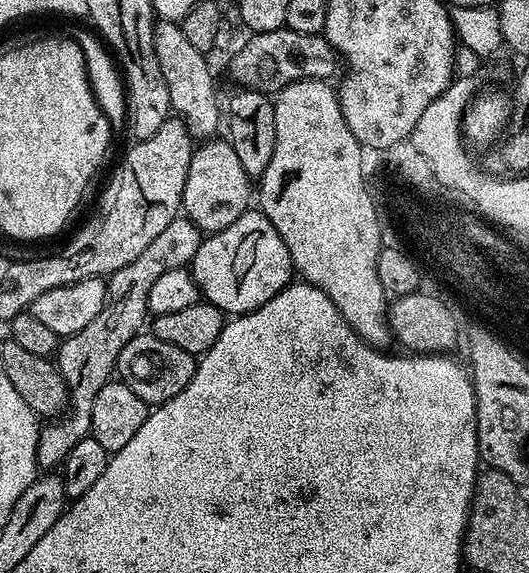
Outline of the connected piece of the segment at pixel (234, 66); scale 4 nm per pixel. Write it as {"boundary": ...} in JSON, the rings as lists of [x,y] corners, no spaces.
{"boundary":[[[282,27],[273,32],[257,32],[247,38],[249,40],[233,54],[228,64],[229,74],[245,89],[275,94],[295,80],[331,81],[337,75],[338,58],[323,35],[307,36]]]}

